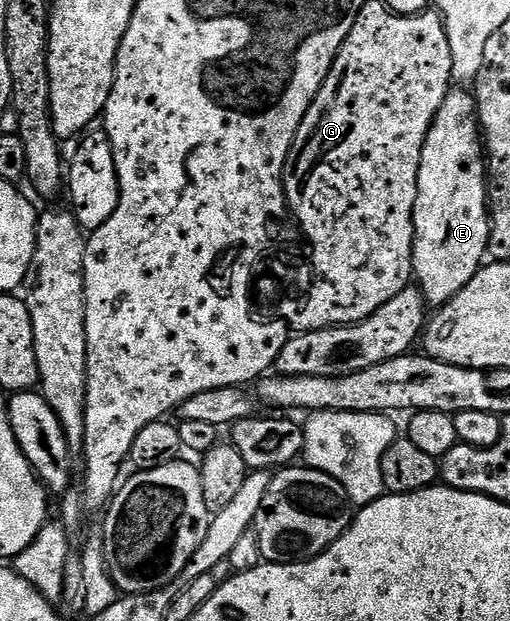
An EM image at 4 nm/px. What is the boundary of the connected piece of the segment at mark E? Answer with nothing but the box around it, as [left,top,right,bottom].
[413,88,491,308]

